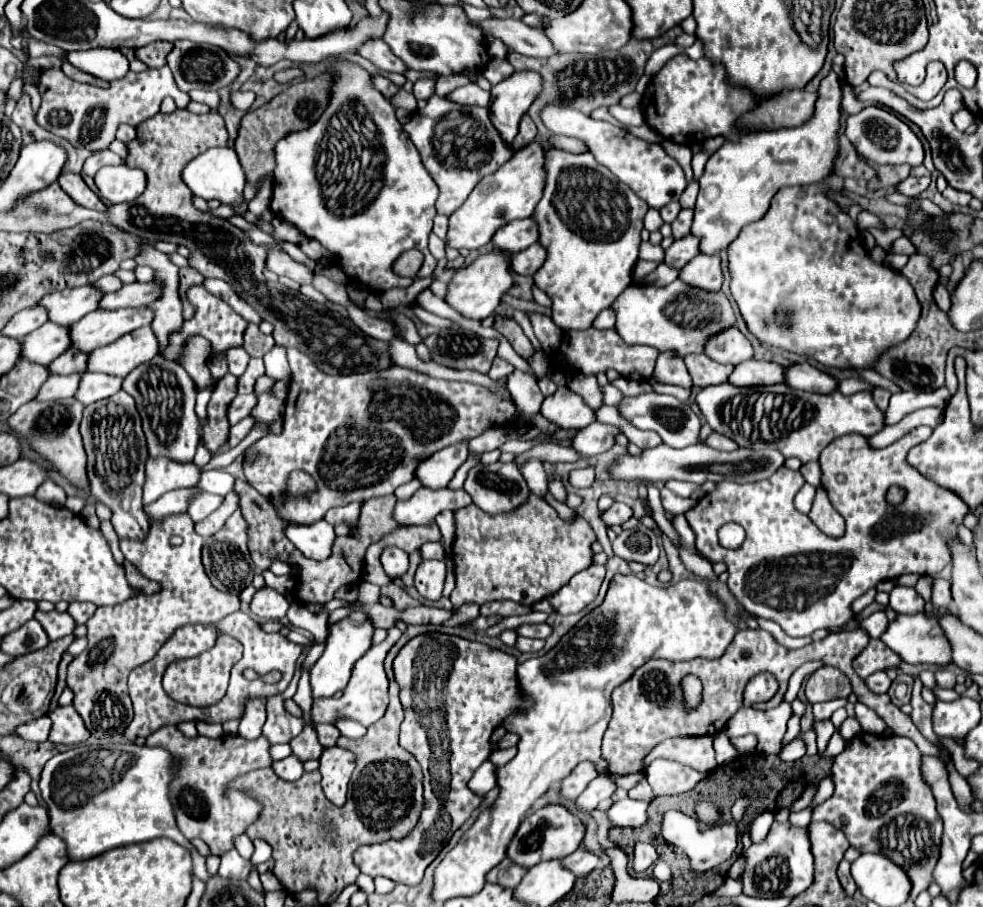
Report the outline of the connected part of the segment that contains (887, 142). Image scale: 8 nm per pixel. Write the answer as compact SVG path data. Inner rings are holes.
M871 105L871 107L865 107L857 115L849 115L845 135L849 137L853 147L875 165L903 165L903 163L907 163L911 167L917 167L923 163L923 157L925 157L923 145L921 145L919 137L909 129L909 125L905 125L897 115L893 115L881 107Z

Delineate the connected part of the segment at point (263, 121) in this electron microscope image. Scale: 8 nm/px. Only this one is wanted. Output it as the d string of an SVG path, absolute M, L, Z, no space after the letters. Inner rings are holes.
M319 75L315 79L305 79L301 83L289 85L287 89L283 89L283 93L275 95L269 103L261 105L255 111L249 111L239 125L237 131L237 139L235 139L235 153L239 155L239 163L245 171L245 177L249 183L257 183L261 177L269 175L275 167L275 143L279 139L283 139L285 135L289 135L291 131L301 131L311 127L319 115L323 113L325 105L327 105L327 75Z

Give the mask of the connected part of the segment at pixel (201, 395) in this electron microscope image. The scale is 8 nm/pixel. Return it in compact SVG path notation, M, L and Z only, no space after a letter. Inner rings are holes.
M205 389L198 391L196 397L195 412L199 418L200 426L202 427L207 421L207 405L210 401L212 391Z

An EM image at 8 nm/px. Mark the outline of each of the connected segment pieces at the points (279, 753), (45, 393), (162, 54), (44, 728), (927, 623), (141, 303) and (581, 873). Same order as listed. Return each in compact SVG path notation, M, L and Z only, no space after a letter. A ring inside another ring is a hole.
M288 743L271 745L269 752L273 761L284 759L292 754L291 747Z
M51 375L45 385L41 387L41 391L37 393L35 399L45 399L45 401L53 401L53 399L65 399L65 397L73 397L77 391L81 375Z
M157 41L157 43L149 43L149 45L145 45L145 47L139 47L139 49L135 51L135 55L137 55L137 59L141 59L145 65L159 69L159 67L163 67L163 65L167 63L165 57L169 55L171 49L173 49L173 43Z
M45 715L41 719L35 719L31 723L25 723L25 725L17 727L17 733L25 739L31 739L31 741L47 741L49 727L51 727L51 719Z
M939 609L931 619L925 617L925 613L917 613L917 615L899 615L895 621L889 623L887 631L881 635L881 641L893 649L897 655L901 655L903 661L907 663L933 663L933 665L947 665L951 661L951 647L945 639L943 629L937 623L937 617L943 613L945 609Z
M135 281L131 285L123 285L115 293L103 295L99 309L115 311L115 309L123 309L123 307L145 307L151 301L155 301L159 295L161 295L161 289L155 281L149 281L149 283Z
M579 847L575 853L567 855L563 859L565 867L569 867L569 871L573 871L573 875L579 879L579 877L585 877L587 873L591 873L597 865L599 865L599 857L589 853L585 847Z

